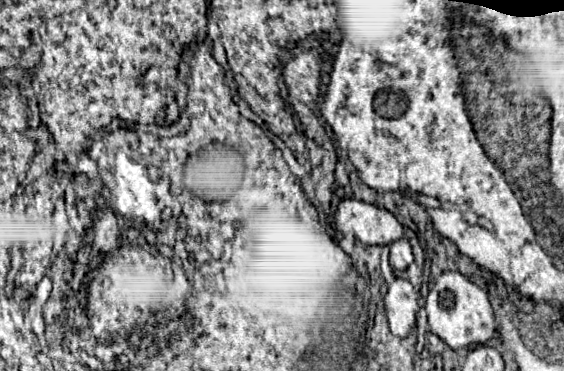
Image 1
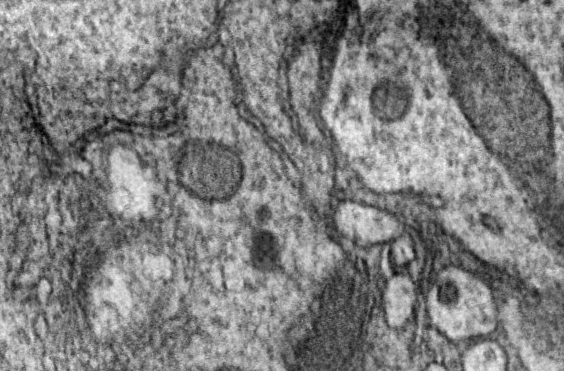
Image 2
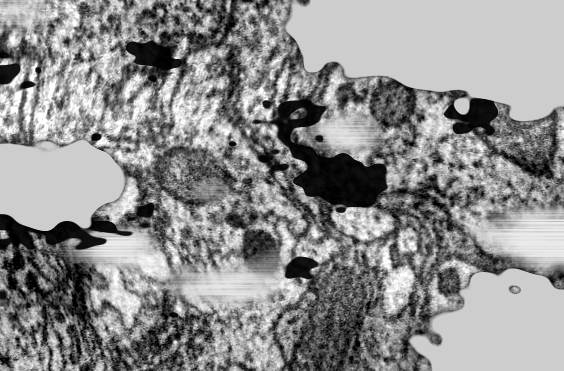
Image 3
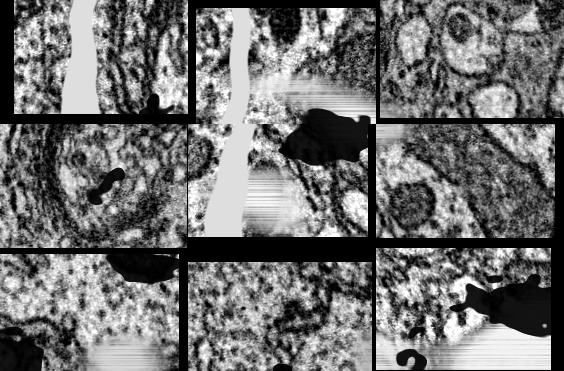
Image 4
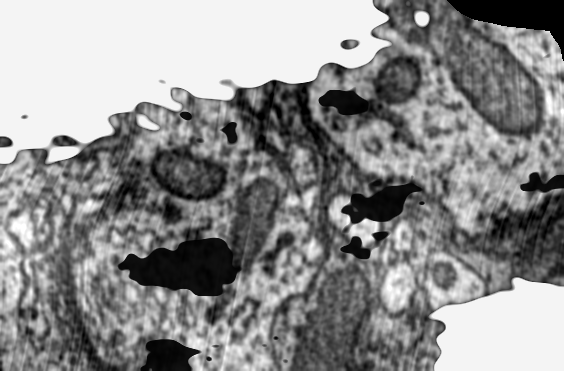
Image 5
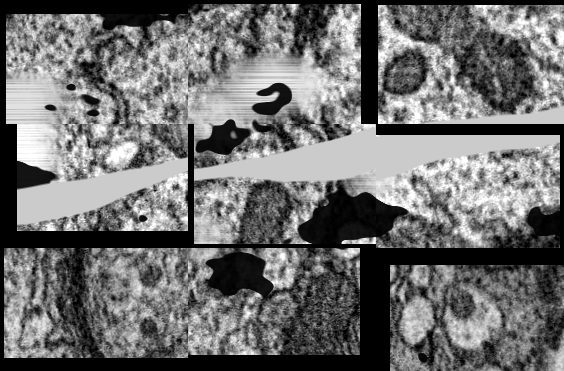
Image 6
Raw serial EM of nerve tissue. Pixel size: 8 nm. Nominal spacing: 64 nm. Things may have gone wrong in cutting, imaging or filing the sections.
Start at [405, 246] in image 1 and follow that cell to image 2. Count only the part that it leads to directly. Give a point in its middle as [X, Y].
[403, 249]

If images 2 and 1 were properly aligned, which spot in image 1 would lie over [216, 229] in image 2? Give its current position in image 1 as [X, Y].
[214, 231]

